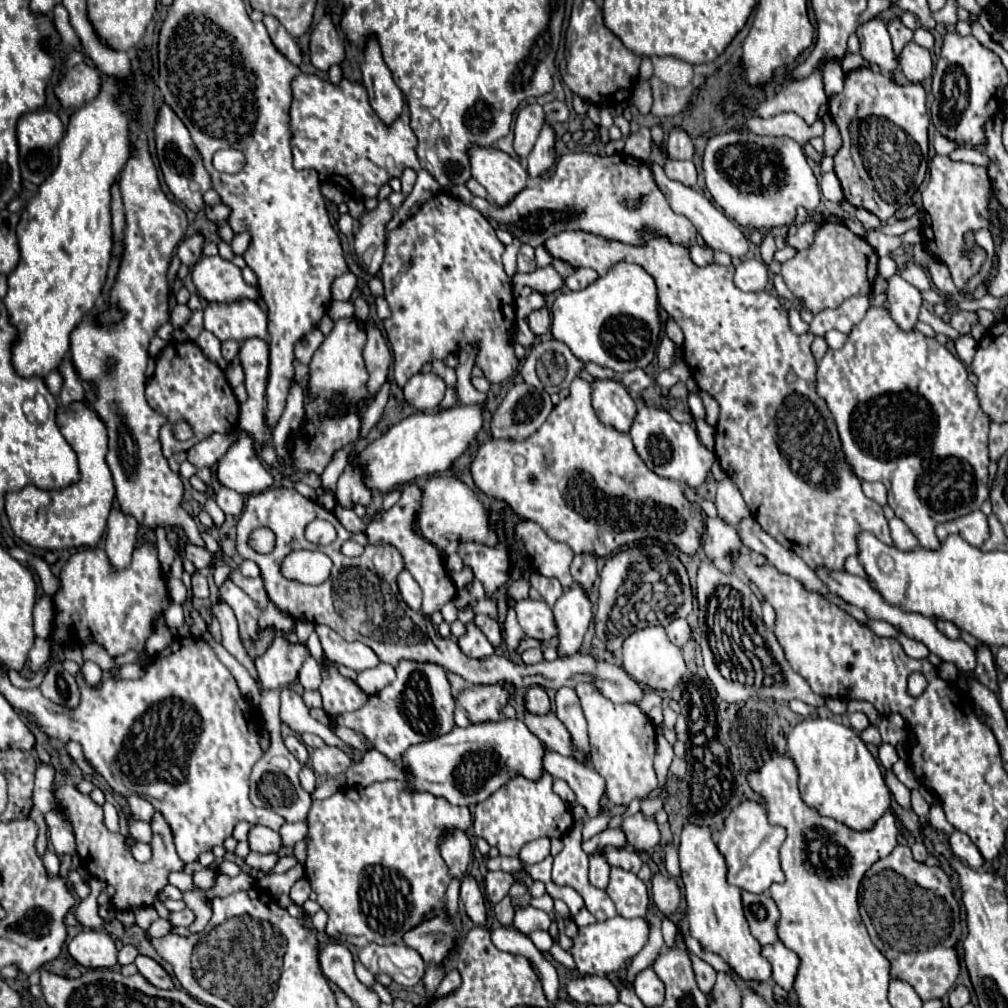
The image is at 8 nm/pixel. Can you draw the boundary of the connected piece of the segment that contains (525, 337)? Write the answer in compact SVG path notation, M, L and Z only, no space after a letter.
M517 319L517 323L515 323L515 341L521 343L525 349L529 349L533 345L533 341L535 341L535 335L529 329L525 319Z

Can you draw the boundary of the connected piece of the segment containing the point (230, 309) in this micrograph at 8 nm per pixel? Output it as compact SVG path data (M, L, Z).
M239 299L233 303L209 303L205 309L205 329L217 335L221 341L245 341L251 337L267 337L267 315L251 299Z

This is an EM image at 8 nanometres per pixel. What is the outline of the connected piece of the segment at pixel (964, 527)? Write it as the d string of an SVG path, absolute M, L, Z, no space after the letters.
M977 509L969 515L963 515L955 521L949 521L949 523L941 523L937 525L937 537L939 541L947 539L947 535L961 535L969 545L973 547L981 547L985 543L985 539L989 537L989 525L987 525L987 515Z

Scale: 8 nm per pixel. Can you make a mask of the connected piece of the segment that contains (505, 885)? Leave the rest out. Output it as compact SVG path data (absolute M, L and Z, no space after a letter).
M489 871L485 883L485 894L487 898L492 904L497 904L509 893L511 885L517 883L517 879L511 873Z

